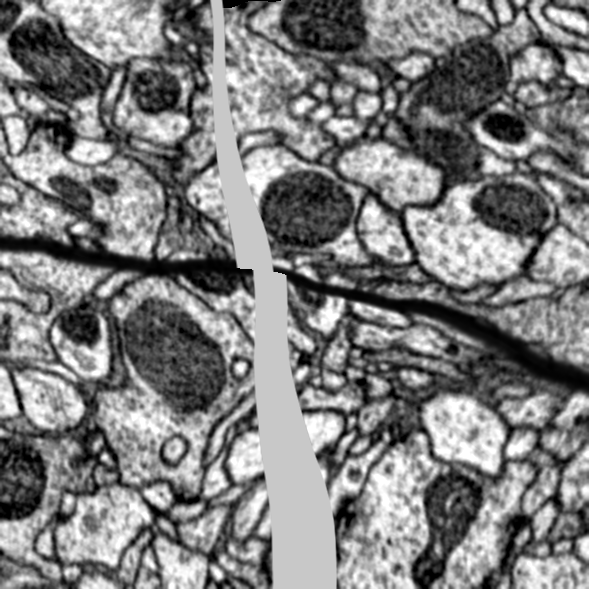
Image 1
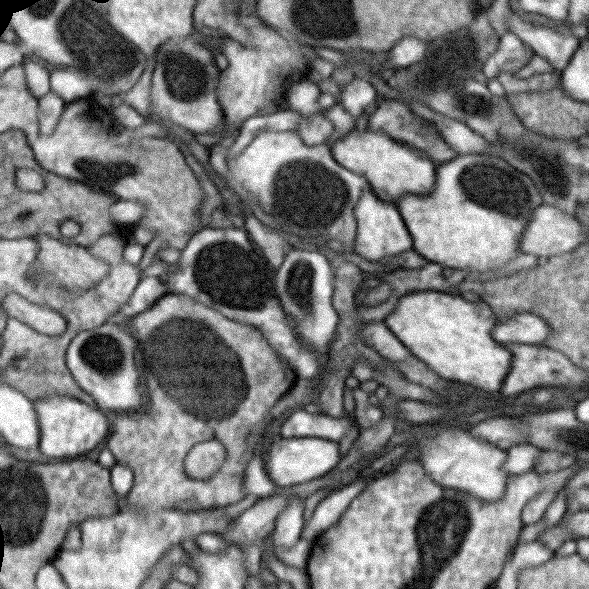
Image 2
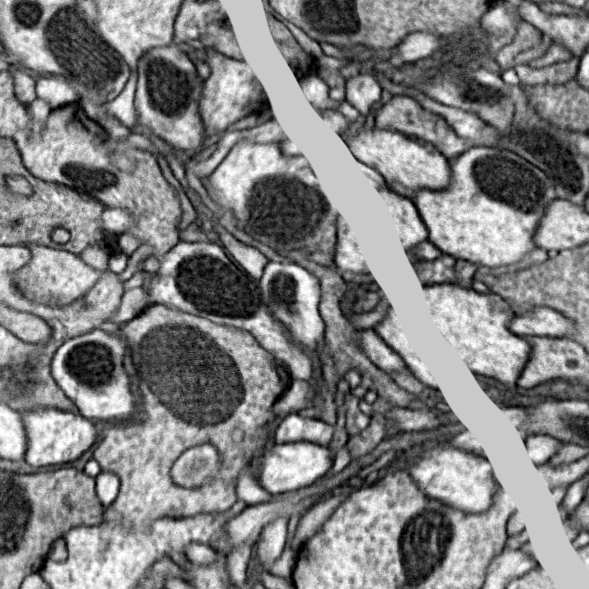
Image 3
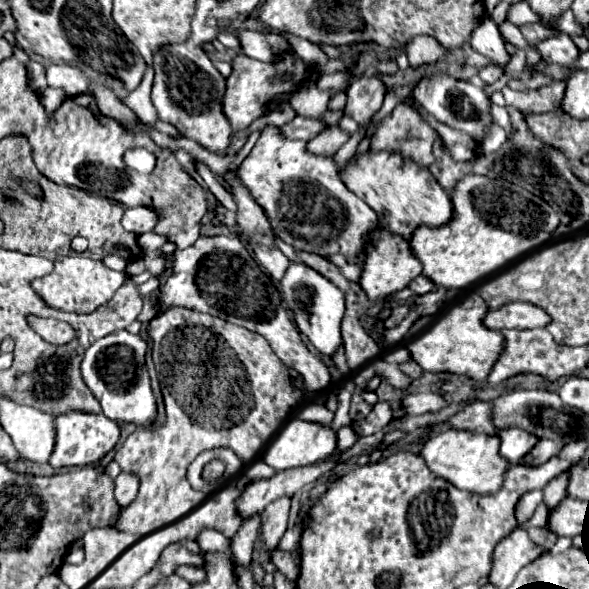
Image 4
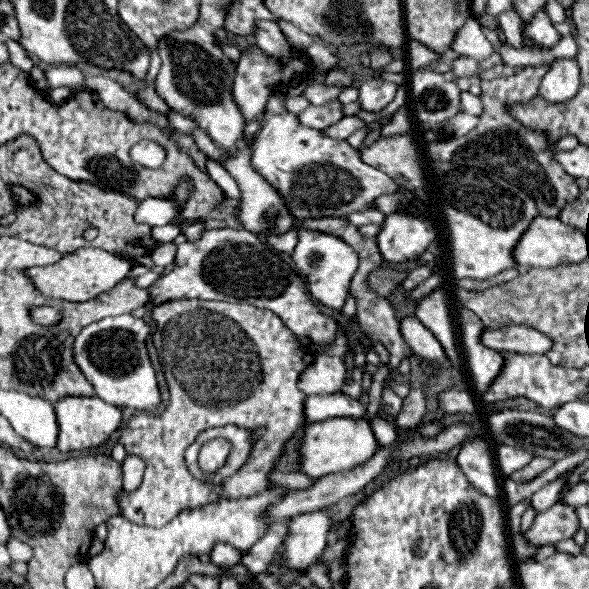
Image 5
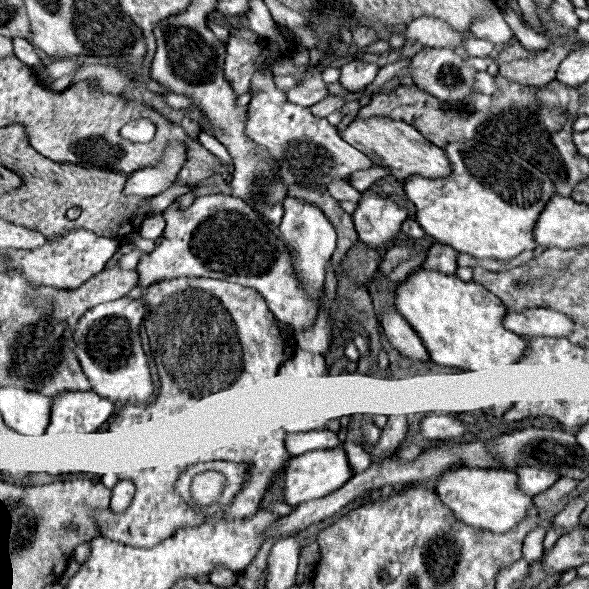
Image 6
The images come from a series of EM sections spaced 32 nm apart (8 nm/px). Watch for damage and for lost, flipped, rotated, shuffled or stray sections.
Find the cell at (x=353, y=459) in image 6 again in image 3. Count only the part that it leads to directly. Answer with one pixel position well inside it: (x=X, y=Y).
(x=342, y=459)

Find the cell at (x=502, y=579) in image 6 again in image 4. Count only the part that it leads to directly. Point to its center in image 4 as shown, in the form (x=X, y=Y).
(x=518, y=551)

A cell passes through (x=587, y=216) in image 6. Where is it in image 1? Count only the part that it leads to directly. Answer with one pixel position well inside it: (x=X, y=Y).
(x=559, y=258)

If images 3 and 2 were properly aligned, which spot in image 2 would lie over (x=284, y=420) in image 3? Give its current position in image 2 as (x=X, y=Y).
(x=291, y=416)

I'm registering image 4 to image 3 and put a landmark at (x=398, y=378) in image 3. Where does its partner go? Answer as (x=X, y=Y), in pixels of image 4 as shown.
(x=400, y=367)

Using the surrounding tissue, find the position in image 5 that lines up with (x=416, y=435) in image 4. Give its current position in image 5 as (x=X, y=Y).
(x=449, y=436)

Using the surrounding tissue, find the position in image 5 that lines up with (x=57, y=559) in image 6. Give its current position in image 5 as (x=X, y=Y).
(x=82, y=539)

